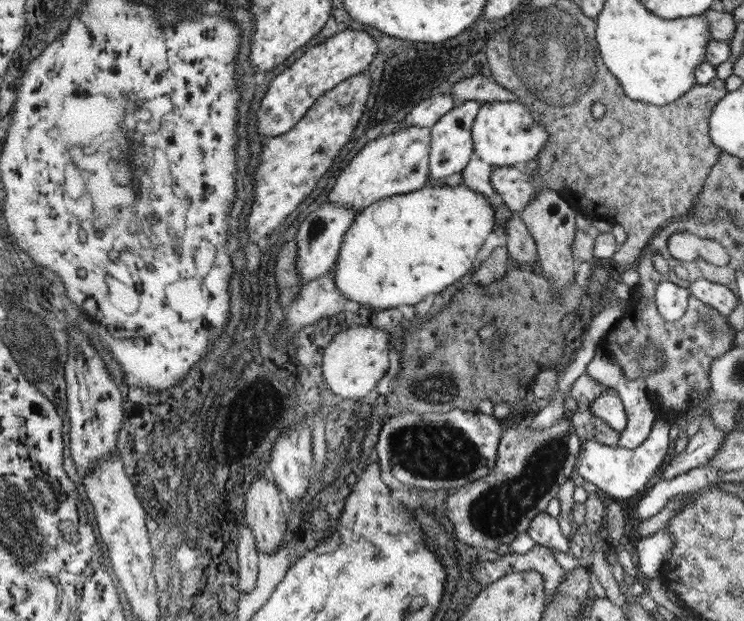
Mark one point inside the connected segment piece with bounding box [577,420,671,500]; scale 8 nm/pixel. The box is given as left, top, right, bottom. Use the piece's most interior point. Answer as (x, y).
(620, 473)

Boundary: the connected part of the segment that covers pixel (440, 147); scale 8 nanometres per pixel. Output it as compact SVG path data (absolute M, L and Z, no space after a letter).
M469 100L469 102L461 102L459 106L455 106L451 112L447 112L443 118L439 118L433 126L431 126L431 152L429 152L429 180L443 180L443 178L451 178L453 174L461 174L467 164L471 162L469 156L471 150L471 138L473 138L473 128L471 124L475 124L477 118L477 108L479 102Z

